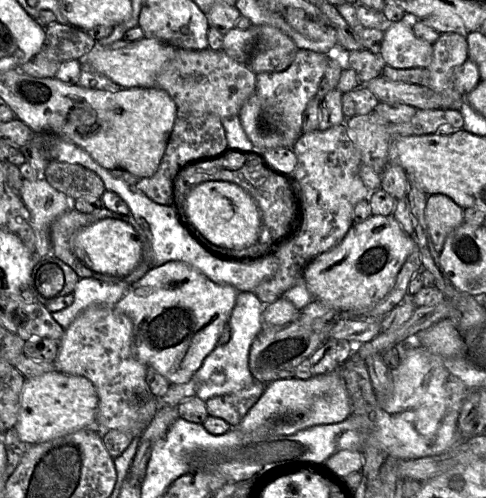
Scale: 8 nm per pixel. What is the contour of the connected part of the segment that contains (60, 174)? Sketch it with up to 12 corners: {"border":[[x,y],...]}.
{"border":[[52,161],[42,177],[72,200],[100,199],[102,179]]}

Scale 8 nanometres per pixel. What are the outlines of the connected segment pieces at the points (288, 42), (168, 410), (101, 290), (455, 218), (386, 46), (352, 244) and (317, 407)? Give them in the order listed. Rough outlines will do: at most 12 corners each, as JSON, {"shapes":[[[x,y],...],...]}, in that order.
{"shapes":[[[259,25],[247,65],[282,72],[298,50],[280,29]],[[177,406],[157,411],[141,434],[130,475],[142,482],[155,444],[179,418]],[[80,278],[73,303],[53,319],[64,329],[91,305],[115,306],[126,283]],[[446,195],[427,198],[425,218],[437,252],[464,223]],[[409,16],[385,26],[380,56],[396,69],[427,68],[433,44]],[[393,215],[354,224],[302,280],[339,313],[392,289],[415,246]],[[340,367],[267,383],[237,427],[291,435],[342,422]]]}

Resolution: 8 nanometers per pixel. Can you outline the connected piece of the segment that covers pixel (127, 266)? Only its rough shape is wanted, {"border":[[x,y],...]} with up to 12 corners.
{"border":[[107,218],[72,241],[91,270],[130,274],[145,245],[134,227]]}

